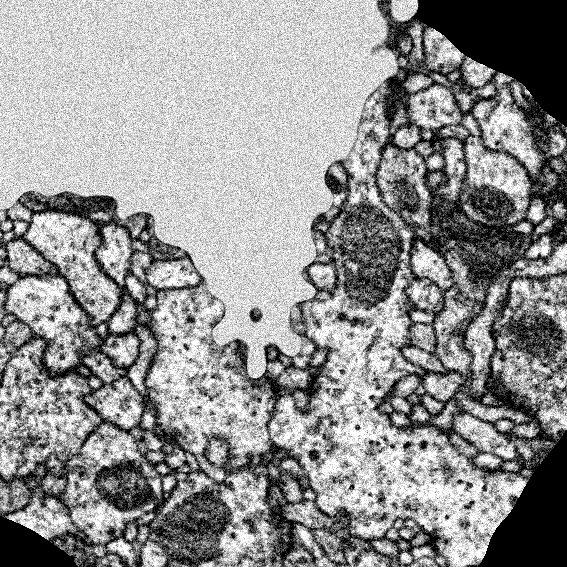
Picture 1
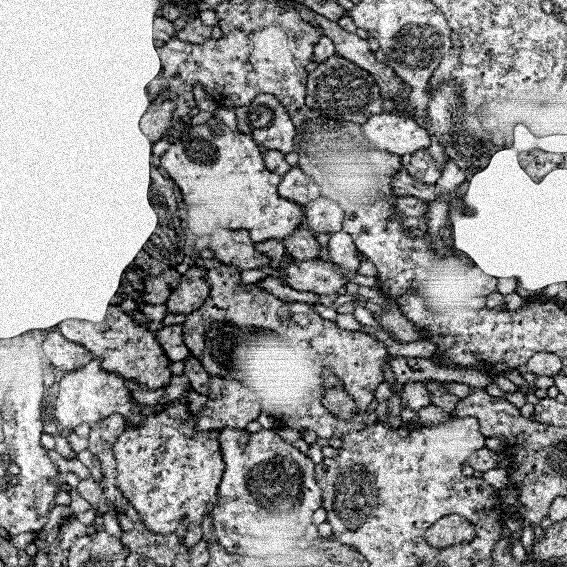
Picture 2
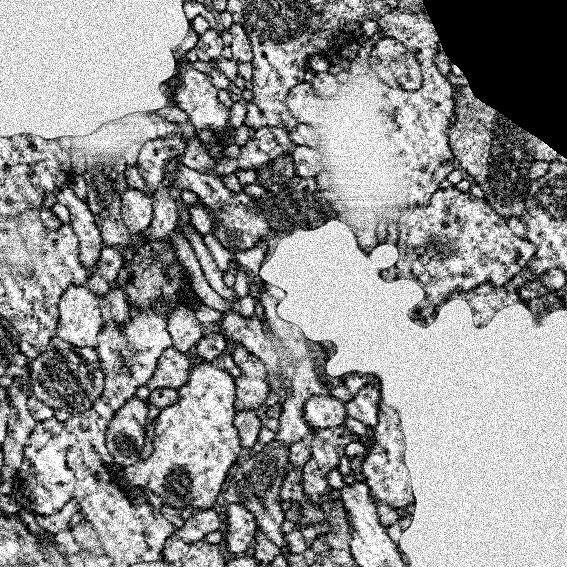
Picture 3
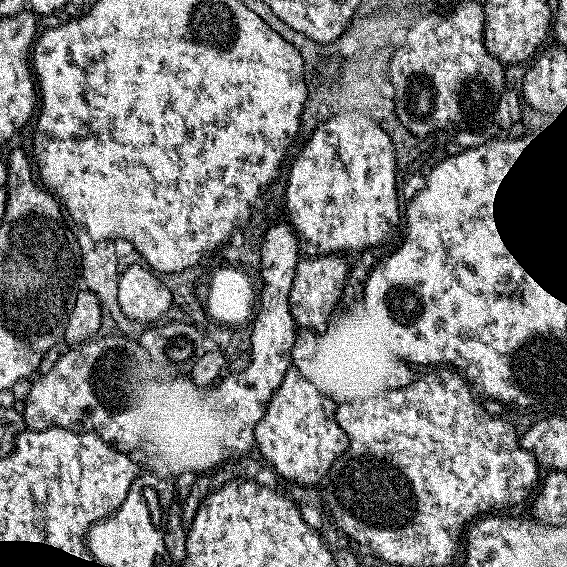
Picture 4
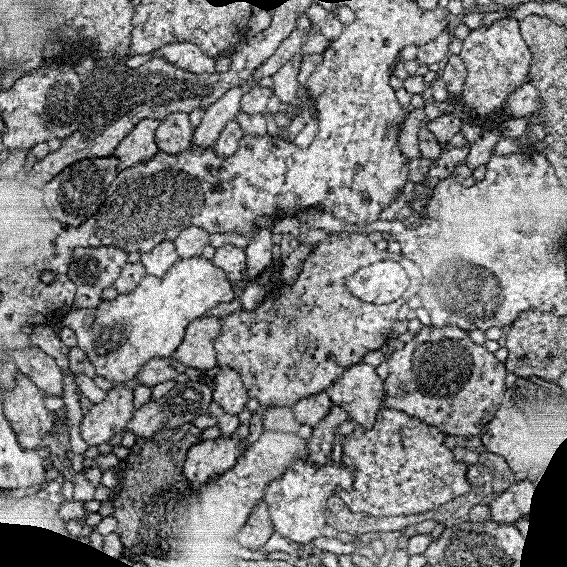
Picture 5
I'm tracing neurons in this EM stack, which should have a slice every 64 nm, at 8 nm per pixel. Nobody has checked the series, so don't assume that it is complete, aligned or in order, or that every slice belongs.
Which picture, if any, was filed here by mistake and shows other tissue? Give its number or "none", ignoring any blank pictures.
4

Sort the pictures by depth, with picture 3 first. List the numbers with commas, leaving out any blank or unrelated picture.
3, 2, 5, 1

